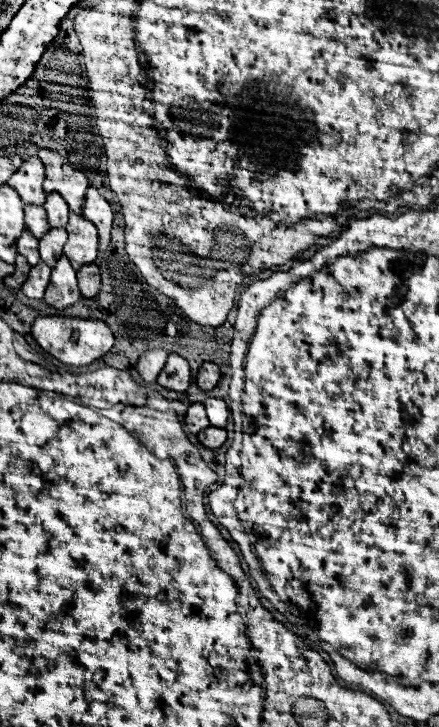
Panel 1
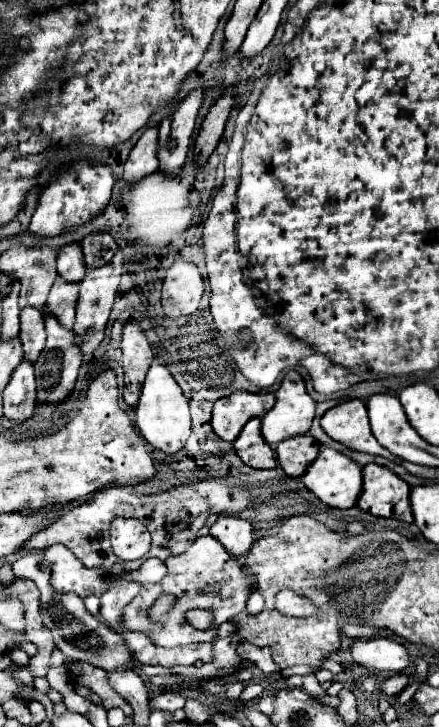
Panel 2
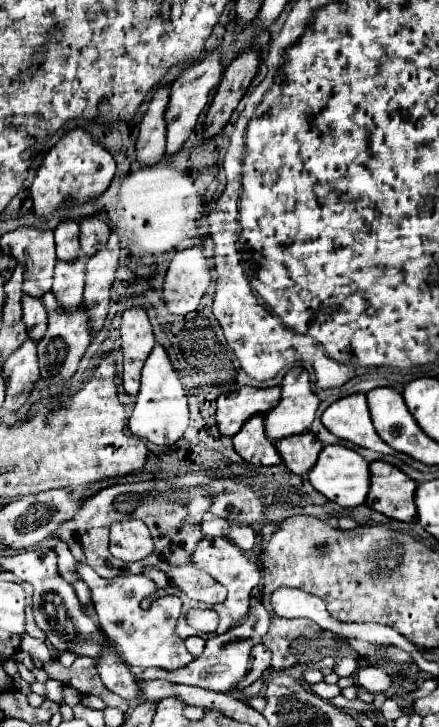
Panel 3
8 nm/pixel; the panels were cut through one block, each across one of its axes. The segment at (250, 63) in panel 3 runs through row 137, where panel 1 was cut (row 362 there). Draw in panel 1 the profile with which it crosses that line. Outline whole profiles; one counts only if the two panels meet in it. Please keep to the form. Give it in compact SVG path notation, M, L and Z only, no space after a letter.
M204 362L204 364L200 366L198 378L196 378L198 386L200 386L202 390L212 390L212 388L218 384L218 380L220 380L220 366L214 364L214 362Z

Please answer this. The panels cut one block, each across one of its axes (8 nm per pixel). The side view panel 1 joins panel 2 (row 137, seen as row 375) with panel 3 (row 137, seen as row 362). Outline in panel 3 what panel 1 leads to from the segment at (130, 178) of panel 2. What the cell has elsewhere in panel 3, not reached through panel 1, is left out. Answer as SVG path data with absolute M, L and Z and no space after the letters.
M168 86L158 88L140 124L140 134L136 140L136 160L144 166L154 166L164 156L166 148L164 110L168 106L168 100L170 100L170 88Z

